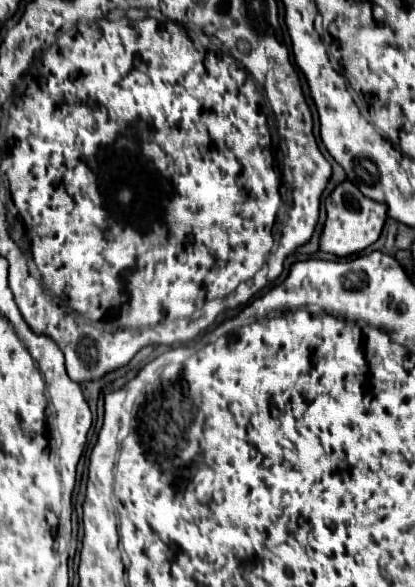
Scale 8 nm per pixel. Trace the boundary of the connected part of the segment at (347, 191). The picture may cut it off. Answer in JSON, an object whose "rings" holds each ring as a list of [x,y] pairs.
{"rings":[[[343,180],[325,200],[325,210],[327,210],[327,220],[323,226],[323,232],[319,236],[319,250],[321,252],[329,252],[335,256],[351,256],[357,254],[361,250],[365,250],[367,246],[371,246],[383,228],[383,222],[387,218],[387,208],[379,202],[367,200],[359,188],[355,188],[355,184],[351,184],[349,180]]]}

